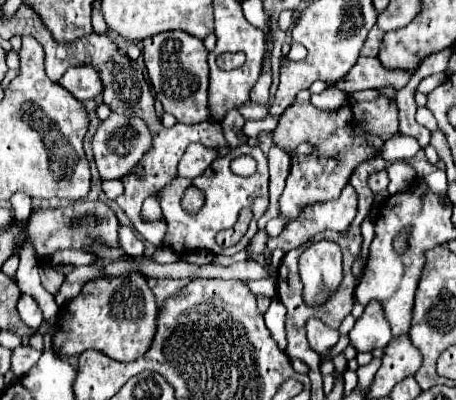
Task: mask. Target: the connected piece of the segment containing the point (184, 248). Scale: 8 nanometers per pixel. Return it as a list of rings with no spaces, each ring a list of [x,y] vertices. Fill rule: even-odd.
[[[241,144],[241,146],[233,148],[225,158],[215,158],[213,164],[199,178],[193,178],[193,180],[173,178],[167,186],[163,186],[157,192],[157,196],[159,196],[159,204],[161,204],[161,210],[163,210],[163,218],[167,222],[165,244],[171,246],[175,252],[185,254],[185,252],[191,252],[191,250],[207,250],[207,252],[213,252],[213,254],[237,254],[253,238],[253,234],[257,232],[257,220],[269,208],[269,172],[267,172],[267,158],[265,158],[265,154],[259,148],[249,148],[247,144]],[[241,154],[251,154],[257,160],[257,172],[253,176],[249,176],[249,178],[237,176],[229,168],[231,160],[237,158],[237,156],[241,156]],[[187,186],[197,186],[205,194],[205,202],[207,202],[205,208],[207,208],[207,212],[199,212],[199,214],[187,214],[187,212],[183,212],[183,208],[181,208],[181,194],[185,192]],[[243,208],[253,208],[253,220],[249,224],[247,234],[233,248],[221,248],[217,244],[217,240],[215,240],[217,232],[223,230],[223,228],[231,228],[237,222],[239,212]]]

